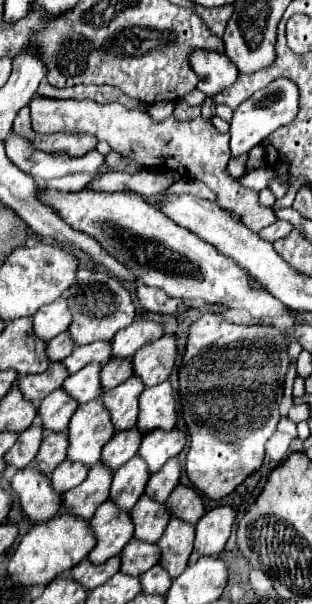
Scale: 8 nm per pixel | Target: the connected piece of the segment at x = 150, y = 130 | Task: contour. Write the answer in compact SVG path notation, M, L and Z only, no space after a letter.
M35 97L31 103L31 119L33 129L37 133L57 133L57 131L71 131L71 133L89 133L95 135L99 141L109 143L109 147L127 159L139 163L147 169L161 169L163 165L167 171L177 171L179 175L187 175L191 179L203 181L211 191L217 193L217 205L225 211L233 211L251 231L259 231L275 221L273 211L259 205L259 191L247 189L227 173L229 161L229 133L219 133L207 119L201 115L195 117L191 123L179 123L173 115L165 121L157 123L151 119L147 111L127 109L121 103L107 103L99 105L95 101L69 101L69 99L43 99Z

